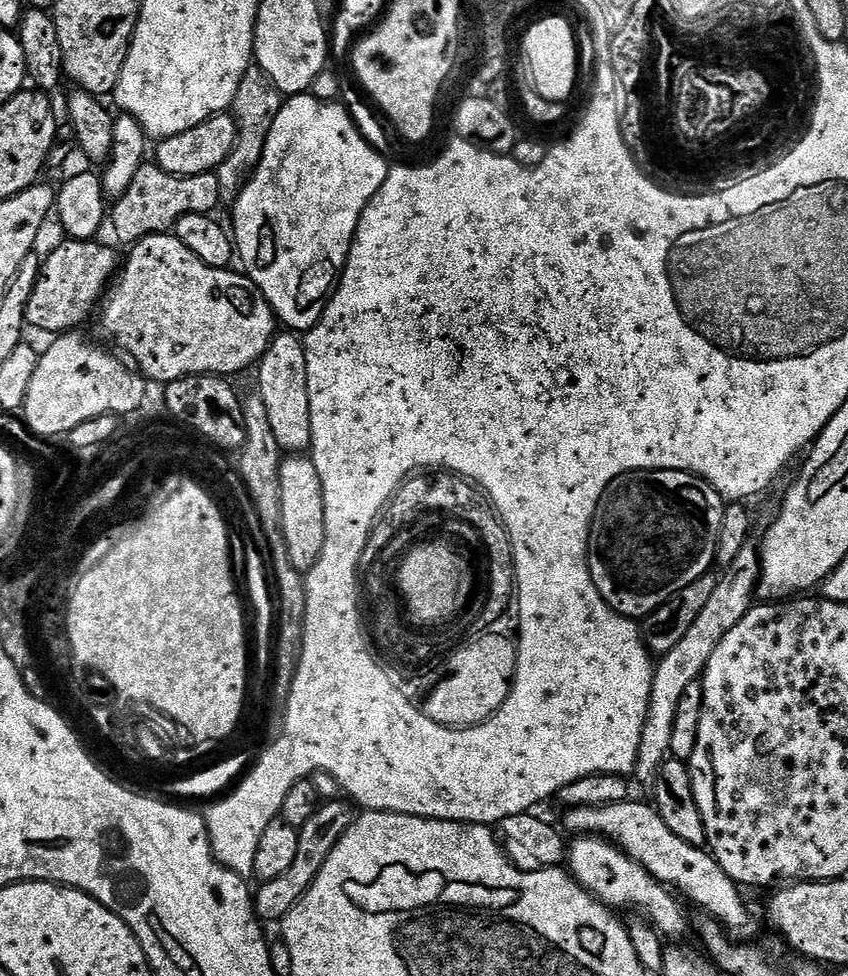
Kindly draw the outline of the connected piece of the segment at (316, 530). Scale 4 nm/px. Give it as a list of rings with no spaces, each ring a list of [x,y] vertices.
[[[292,454],[280,461],[280,489],[282,490],[282,534],[286,538],[286,554],[294,566],[302,574],[308,573],[318,562],[322,554],[322,542],[326,542],[326,510],[322,482],[318,478],[318,470],[307,455]]]

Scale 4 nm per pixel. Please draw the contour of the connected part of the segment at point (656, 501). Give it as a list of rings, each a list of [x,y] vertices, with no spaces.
[[[670,470],[627,472],[625,476],[620,476],[614,482],[610,482],[610,486],[606,486],[606,490],[596,507],[590,538],[588,539],[588,565],[590,566],[590,574],[594,578],[594,586],[598,586],[598,594],[602,594],[604,601],[619,616],[643,618],[649,616],[654,610],[658,610],[658,606],[662,606],[662,602],[666,602],[674,594],[678,594],[678,590],[690,586],[698,578],[705,576],[716,564],[716,547],[720,541],[722,514],[725,507],[725,500],[714,490],[714,486],[710,486],[702,478],[691,476],[688,472],[671,472]]]

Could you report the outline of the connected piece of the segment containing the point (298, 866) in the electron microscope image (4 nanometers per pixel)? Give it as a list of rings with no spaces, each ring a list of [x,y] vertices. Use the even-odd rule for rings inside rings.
[[[340,798],[321,803],[316,813],[310,818],[310,822],[306,822],[306,826],[298,829],[300,834],[298,855],[294,857],[294,863],[279,878],[265,880],[259,885],[260,889],[258,887],[255,889],[256,914],[261,921],[283,921],[284,916],[290,914],[293,906],[306,894],[306,890],[310,890],[314,878],[318,878],[318,870],[322,870],[326,858],[330,858],[330,850],[334,850],[334,846],[340,841],[342,834],[346,834],[346,830],[352,825],[353,805],[351,803],[343,804],[343,802],[348,803]]]

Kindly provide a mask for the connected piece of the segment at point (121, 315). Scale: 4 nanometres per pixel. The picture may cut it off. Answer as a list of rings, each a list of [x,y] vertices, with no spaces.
[[[174,234],[148,236],[131,245],[129,252],[132,253],[123,261],[114,287],[102,301],[100,328],[120,343],[121,353],[132,355],[131,363],[149,381],[157,380],[157,385],[163,386],[183,376],[232,378],[235,372],[244,372],[251,364],[259,365],[272,337],[277,335],[278,321],[268,300],[247,274],[206,266]]]

